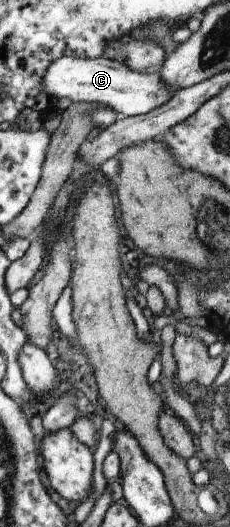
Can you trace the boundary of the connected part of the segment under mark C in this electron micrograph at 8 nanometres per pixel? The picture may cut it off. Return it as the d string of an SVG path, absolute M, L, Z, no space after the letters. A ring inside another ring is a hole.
M63 55L51 62L43 74L43 90L53 98L61 98L66 103L97 102L112 108L124 117L143 115L151 109L163 106L171 100L176 92L167 88L157 72L133 72L125 68L123 62L104 57L79 58L75 55Z

